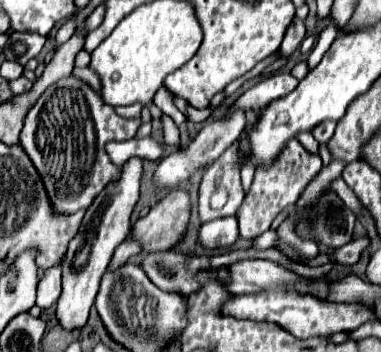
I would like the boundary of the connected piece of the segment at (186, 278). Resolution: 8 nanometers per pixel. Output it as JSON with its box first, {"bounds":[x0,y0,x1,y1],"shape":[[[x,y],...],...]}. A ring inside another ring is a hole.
{"bounds":[141,251,213,297],"shape":[[[179,251],[149,253],[143,257],[141,267],[151,283],[161,291],[179,293],[183,297],[189,297],[203,287],[197,279],[199,271],[213,271],[213,267],[209,265],[209,257],[185,255]]]}

